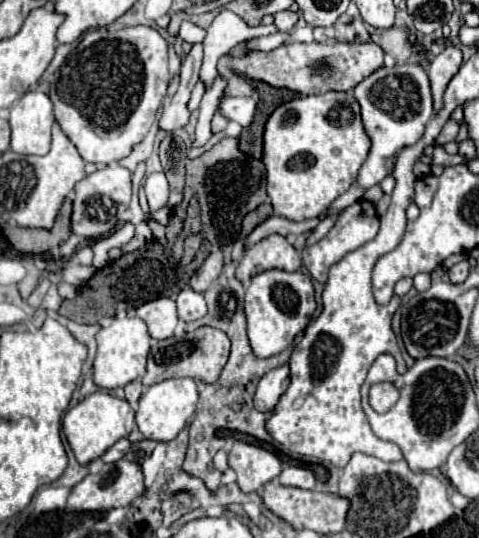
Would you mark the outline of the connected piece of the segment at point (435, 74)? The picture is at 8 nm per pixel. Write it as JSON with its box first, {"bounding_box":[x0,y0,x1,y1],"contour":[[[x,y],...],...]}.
{"bounding_box":[429,45,461,113],"contour":[[[447,45],[429,65],[429,81],[431,81],[431,91],[433,91],[433,109],[435,113],[441,111],[443,107],[443,93],[451,81],[451,77],[459,71],[461,67],[461,51],[453,45]]]}

